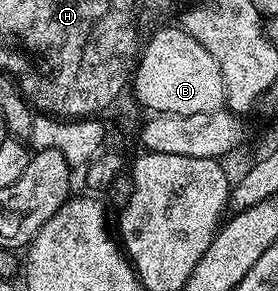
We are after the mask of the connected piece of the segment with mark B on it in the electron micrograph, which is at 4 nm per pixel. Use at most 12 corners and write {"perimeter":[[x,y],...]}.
{"perimeter":[[160,26],[139,55],[139,105],[156,114],[225,107],[210,50]]}

